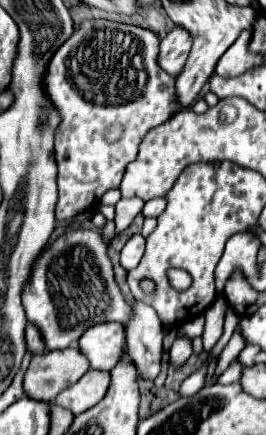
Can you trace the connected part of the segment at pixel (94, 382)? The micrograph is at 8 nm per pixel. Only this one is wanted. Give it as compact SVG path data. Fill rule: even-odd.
M87 370L75 384L71 384L55 398L55 404L71 410L71 414L77 416L87 408L95 406L95 402L99 402L99 398L103 398L103 394L107 392L107 386L109 386L107 372Z

